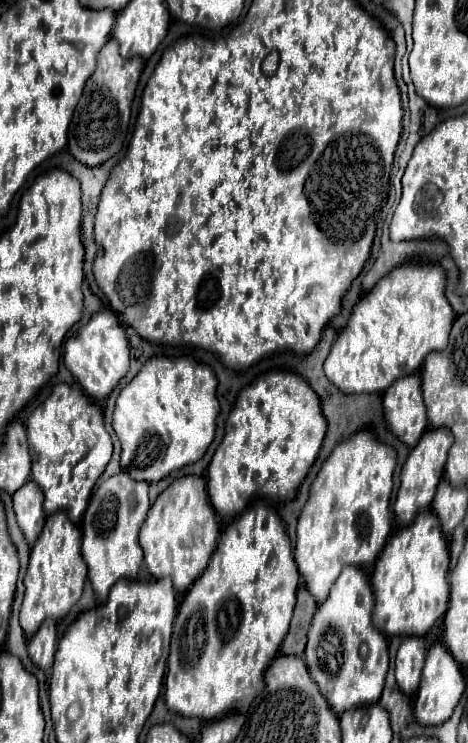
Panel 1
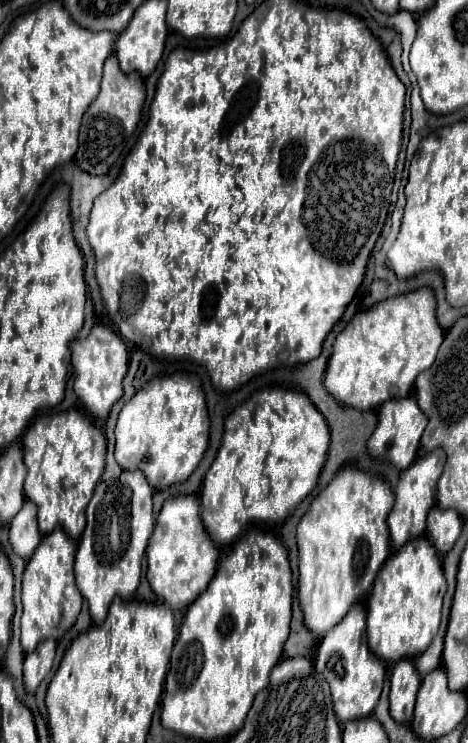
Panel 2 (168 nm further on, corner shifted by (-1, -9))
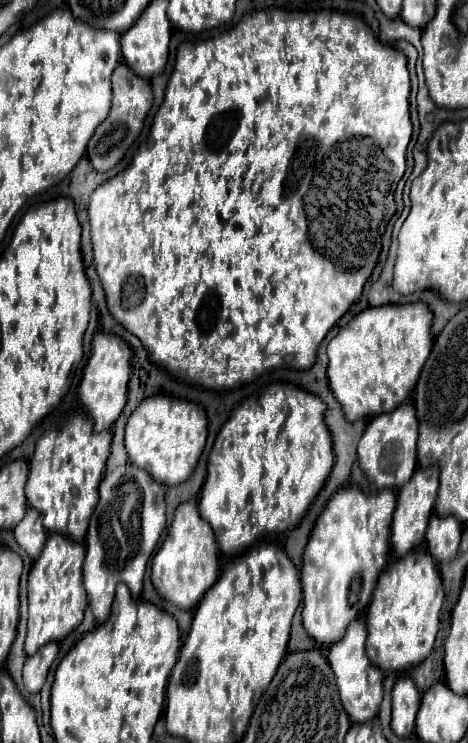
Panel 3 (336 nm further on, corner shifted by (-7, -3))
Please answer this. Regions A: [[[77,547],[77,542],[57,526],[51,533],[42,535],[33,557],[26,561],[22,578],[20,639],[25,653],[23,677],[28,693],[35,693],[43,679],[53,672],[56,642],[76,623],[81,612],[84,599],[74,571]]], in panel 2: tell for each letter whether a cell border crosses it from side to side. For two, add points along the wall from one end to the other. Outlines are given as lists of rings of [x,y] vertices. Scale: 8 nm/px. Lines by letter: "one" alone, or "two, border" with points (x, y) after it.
A: two, border (56, 641), (46, 638), (34, 650), (25, 654)

